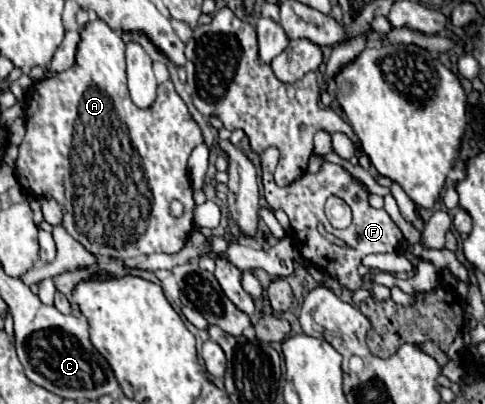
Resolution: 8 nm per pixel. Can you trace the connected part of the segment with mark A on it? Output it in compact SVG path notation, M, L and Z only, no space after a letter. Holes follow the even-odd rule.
M94 19L90 21L82 31L80 31L80 45L78 45L78 53L76 53L76 65L68 71L58 73L52 79L42 79L34 85L34 89L30 89L28 97L26 97L26 135L20 143L20 155L16 161L16 175L18 175L18 183L20 187L32 195L32 197L48 197L48 199L56 199L60 209L62 209L62 227L68 231L70 237L74 237L84 249L88 249L90 253L94 253L96 257L104 257L104 259L130 259L134 255L150 255L150 253L168 253L174 255L178 253L190 231L194 225L194 209L196 203L192 201L192 187L190 187L190 179L188 179L188 157L192 153L192 149L196 145L202 143L202 133L198 129L198 125L194 123L194 119L190 117L184 101L178 97L178 93L174 91L172 81L166 81L158 87L158 97L154 101L154 105L150 109L138 109L126 89L126 73L124 73L124 41L120 37L118 31L112 31L104 21ZM178 199L184 203L184 217L182 219L174 219L170 215L170 201Z

